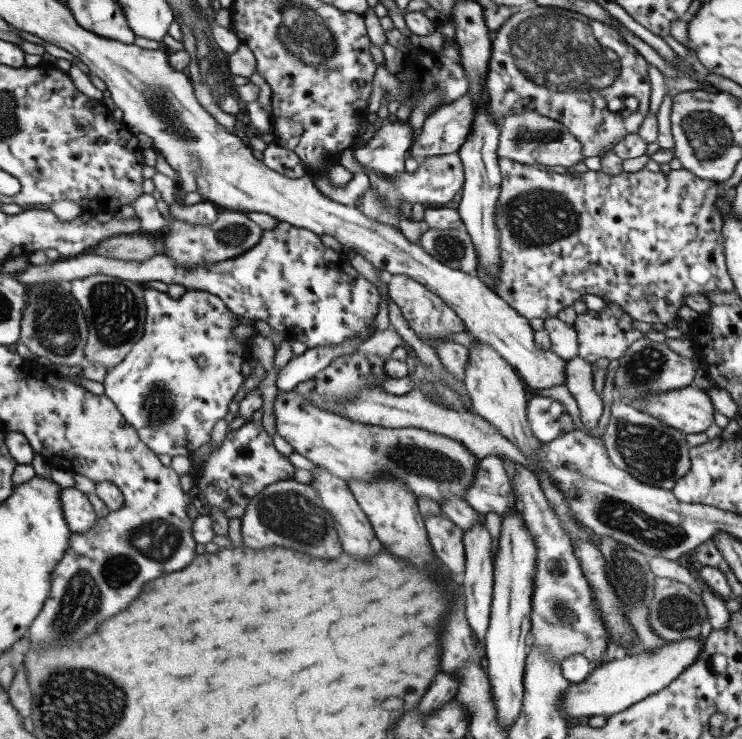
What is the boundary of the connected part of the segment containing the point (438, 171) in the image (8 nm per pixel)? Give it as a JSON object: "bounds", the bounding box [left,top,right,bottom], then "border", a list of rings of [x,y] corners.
{"bounds":[368,152,465,221],"border":[[[457,152],[444,154],[442,156],[430,156],[420,161],[419,167],[412,172],[406,170],[390,178],[380,177],[379,175],[368,174],[372,190],[380,192],[384,206],[392,206],[398,210],[400,221],[404,219],[402,204],[422,204],[424,206],[439,206],[453,200],[454,196],[462,190],[465,182],[464,167]]]}

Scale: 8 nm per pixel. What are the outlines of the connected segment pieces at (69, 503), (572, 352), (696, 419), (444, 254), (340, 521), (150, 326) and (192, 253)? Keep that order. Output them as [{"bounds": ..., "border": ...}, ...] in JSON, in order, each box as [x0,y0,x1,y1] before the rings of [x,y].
[{"bounds":[59,488,98,533],"border":[[[61,488],[59,490],[60,502],[62,502],[63,518],[72,533],[86,533],[98,520],[98,516],[89,498],[73,488]]]},{"bounds":[543,316,578,361],"border":[[[556,316],[545,318],[543,330],[546,330],[550,337],[550,349],[559,357],[567,361],[578,357],[577,332],[573,325],[568,325]]]},{"bounds":[638,386,714,434],"border":[[[686,386],[664,393],[652,393],[638,408],[686,434],[706,432],[714,422],[714,406],[708,391]]]},{"bounds":[419,228,478,273],"border":[[[464,228],[430,229],[421,233],[419,245],[442,264],[466,273],[476,273],[478,258],[472,238]]]},{"bounds":[309,465,382,558],"border":[[[316,465],[313,472],[311,472],[311,482],[309,486],[318,494],[321,498],[324,508],[330,514],[333,519],[333,524],[338,530],[338,536],[340,536],[340,542],[344,546],[344,550],[356,558],[366,558],[366,556],[372,556],[376,554],[382,544],[378,542],[375,532],[364,514],[363,510],[358,505],[355,497],[347,486],[347,482],[342,481],[340,478],[336,478],[328,470]]]},{"bounds":[102,286,253,457],"border":[[[145,286],[144,290],[147,314],[145,316],[143,337],[134,344],[130,352],[122,359],[122,362],[109,369],[104,382],[102,382],[105,388],[104,395],[107,395],[114,402],[118,410],[122,413],[122,416],[126,419],[126,422],[138,431],[138,435],[140,435],[142,441],[156,455],[190,457],[200,446],[204,446],[204,444],[211,440],[215,422],[218,422],[220,419],[229,419],[228,406],[230,406],[230,402],[234,400],[236,392],[240,390],[240,386],[243,386],[244,382],[242,366],[244,366],[244,362],[248,361],[246,360],[246,350],[248,350],[246,339],[252,339],[253,337],[242,339],[234,337],[234,328],[239,325],[238,319],[233,316],[233,312],[225,305],[225,302],[212,293],[191,289],[187,290],[179,299],[174,299],[168,293],[155,290],[148,286]]]},{"bounds":[156,198,263,271],"border":[[[162,198],[156,201],[156,207],[164,219],[173,224],[163,243],[163,254],[174,258],[174,263],[178,263],[178,265],[182,265],[182,268],[190,269],[190,271],[202,263],[234,259],[256,246],[262,238],[263,228],[248,218],[245,212],[223,209],[219,212],[216,222],[212,222],[212,224],[188,224],[184,220],[170,218],[169,206]]]}]

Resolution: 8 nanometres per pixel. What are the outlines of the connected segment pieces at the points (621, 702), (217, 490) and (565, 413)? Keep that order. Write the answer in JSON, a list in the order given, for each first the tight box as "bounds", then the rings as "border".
[{"bounds":[560,632,706,718],"border":[[[698,632],[694,638],[667,641],[666,646],[656,648],[652,652],[625,656],[620,660],[596,666],[586,680],[568,686],[560,700],[560,709],[568,718],[612,716],[670,684],[688,665],[698,659],[698,653],[702,653],[704,643],[706,642],[701,640]]]},{"bounds":[192,420,296,519],"border":[[[252,420],[245,422],[237,430],[227,432],[226,438],[222,441],[222,446],[209,455],[208,461],[204,464],[202,471],[192,471],[194,485],[202,491],[210,508],[218,507],[229,519],[241,519],[245,514],[246,507],[252,497],[265,490],[266,486],[280,481],[292,480],[296,469],[288,461],[288,456],[280,454],[274,447],[272,437],[266,433],[264,427],[257,426]]]},{"bounds":[526,395,575,442],"border":[[[534,395],[528,401],[526,412],[530,430],[540,442],[552,442],[555,438],[575,430],[569,411],[552,397]]]}]

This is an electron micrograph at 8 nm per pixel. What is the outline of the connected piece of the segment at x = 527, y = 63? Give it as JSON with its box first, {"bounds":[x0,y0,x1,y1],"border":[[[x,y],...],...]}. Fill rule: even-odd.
{"bounds":[484,4,651,158],"border":[[[533,4],[515,12],[515,14],[511,18],[508,18],[508,21],[502,24],[496,31],[496,34],[492,35],[490,64],[488,73],[486,73],[486,81],[484,81],[487,112],[490,114],[490,117],[493,117],[496,123],[500,123],[500,121],[503,121],[508,116],[512,116],[512,114],[536,112],[538,115],[546,116],[551,120],[556,120],[556,122],[564,124],[576,139],[578,139],[578,142],[582,143],[582,156],[586,158],[588,156],[600,156],[605,149],[613,150],[614,145],[618,144],[627,134],[636,133],[649,114],[651,86],[648,77],[649,63],[644,59],[644,56],[640,55],[634,46],[630,46],[612,26],[600,21],[591,20],[582,14],[567,9]],[[628,96],[634,96],[634,98],[638,99],[640,106],[636,112],[629,113],[623,109],[624,104],[622,99]]]}

